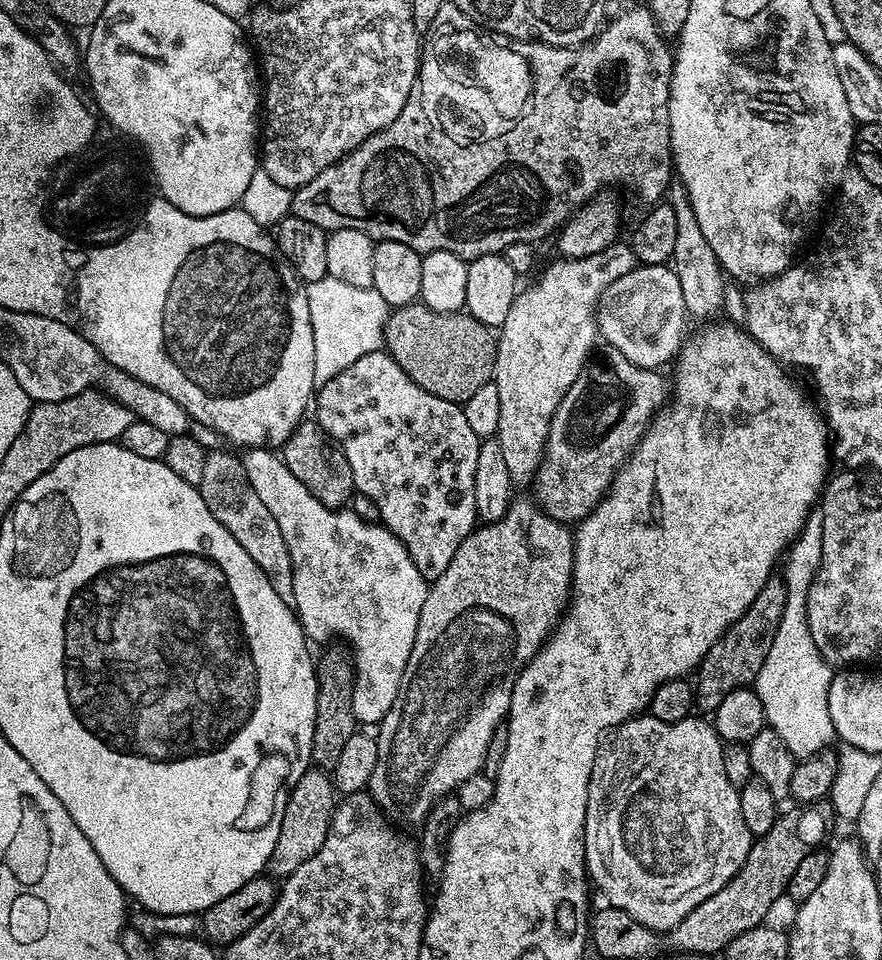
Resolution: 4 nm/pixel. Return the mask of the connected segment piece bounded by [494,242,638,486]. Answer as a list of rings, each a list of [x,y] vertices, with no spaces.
[[[617,242],[611,244],[606,252],[599,252],[598,254],[590,254],[586,258],[574,258],[569,260],[567,258],[556,258],[556,261],[537,278],[536,284],[532,284],[528,289],[521,291],[514,303],[510,306],[510,314],[506,314],[506,322],[500,329],[498,329],[498,339],[496,343],[495,355],[495,373],[494,383],[498,388],[499,397],[499,419],[494,439],[501,444],[503,460],[505,460],[507,469],[510,472],[510,478],[513,485],[520,486],[533,479],[537,470],[540,468],[540,463],[544,457],[544,443],[548,437],[550,430],[550,422],[554,418],[554,410],[558,410],[558,402],[562,402],[562,398],[566,398],[566,390],[570,390],[570,386],[574,386],[574,382],[578,378],[578,374],[584,369],[585,364],[588,363],[590,357],[593,355],[596,342],[598,343],[598,333],[596,324],[597,307],[600,300],[603,298],[603,292],[612,282],[618,280],[624,274],[628,274],[636,268],[638,261],[631,243]]]

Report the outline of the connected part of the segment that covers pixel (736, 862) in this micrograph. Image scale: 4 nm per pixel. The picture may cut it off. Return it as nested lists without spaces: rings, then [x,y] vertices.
[[[641,714],[632,717],[624,724],[619,724],[616,728],[610,728],[603,733],[600,738],[600,744],[596,748],[596,757],[594,758],[594,770],[590,774],[588,783],[588,801],[586,802],[586,822],[584,823],[584,863],[587,867],[588,874],[593,885],[600,887],[600,892],[605,896],[607,903],[618,910],[626,910],[630,918],[634,918],[642,926],[651,928],[657,934],[667,934],[671,932],[694,906],[706,902],[746,862],[746,854],[750,854],[750,846],[753,837],[750,830],[746,830],[746,822],[742,818],[742,806],[740,805],[740,793],[738,788],[730,784],[726,778],[726,769],[723,766],[723,754],[726,747],[725,741],[720,739],[715,727],[708,724],[707,719],[698,718],[695,715],[688,716],[682,722],[658,722],[650,714]]]

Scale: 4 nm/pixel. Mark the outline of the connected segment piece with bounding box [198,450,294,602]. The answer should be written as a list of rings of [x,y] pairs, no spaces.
[[[208,452],[206,467],[199,484],[200,496],[210,506],[210,514],[238,538],[238,546],[258,562],[258,566],[270,578],[270,586],[278,593],[278,598],[292,602],[294,598],[294,574],[290,562],[290,550],[286,550],[286,538],[282,538],[282,530],[278,530],[278,522],[270,510],[258,498],[258,490],[250,486],[250,478],[246,478],[244,461],[232,452]]]

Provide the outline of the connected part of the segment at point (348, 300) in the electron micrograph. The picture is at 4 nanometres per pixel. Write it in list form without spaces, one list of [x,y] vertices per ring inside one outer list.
[[[324,276],[305,287],[314,330],[315,382],[324,385],[358,358],[383,349],[387,320],[391,315],[382,294],[371,288],[352,286],[348,282]]]

